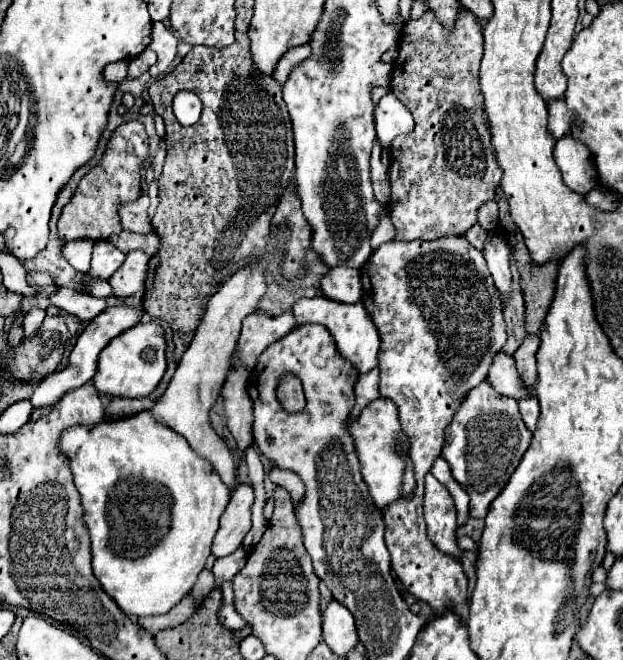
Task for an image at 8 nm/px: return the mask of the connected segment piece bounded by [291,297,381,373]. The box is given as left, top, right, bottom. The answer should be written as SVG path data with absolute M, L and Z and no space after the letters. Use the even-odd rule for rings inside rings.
M303 297L303 299L295 301L291 313L293 313L297 325L307 325L307 323L325 325L331 331L341 357L351 361L359 373L367 373L377 365L375 361L377 361L379 345L381 345L379 331L375 329L375 323L371 323L371 315L367 313L367 309L361 301L357 305L351 305L351 303L331 301L329 297L311 297L311 299Z

